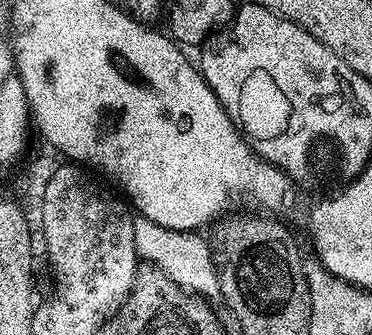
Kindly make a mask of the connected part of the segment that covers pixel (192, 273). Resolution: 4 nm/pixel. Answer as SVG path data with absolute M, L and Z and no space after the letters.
M137 216L134 220L134 247L137 258L146 260L160 269L174 283L183 285L185 289L196 295L208 295L218 285L216 265L212 261L212 246L204 241L199 232L183 233L162 227L150 219Z

